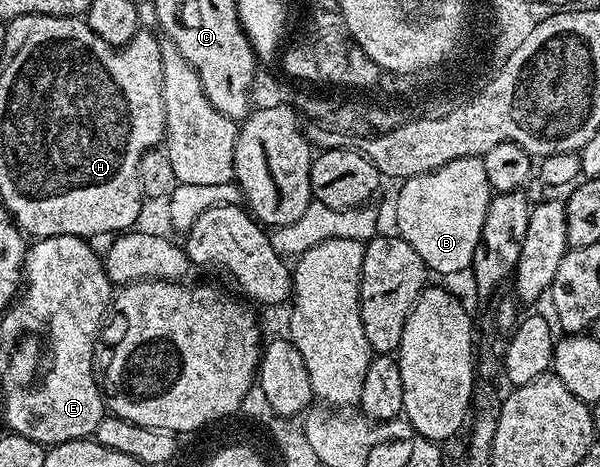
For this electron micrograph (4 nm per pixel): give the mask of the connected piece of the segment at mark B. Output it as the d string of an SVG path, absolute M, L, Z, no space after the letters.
M481 156L458 158L438 171L405 180L396 199L396 231L416 250L434 274L467 272L482 239L484 217L492 198Z

